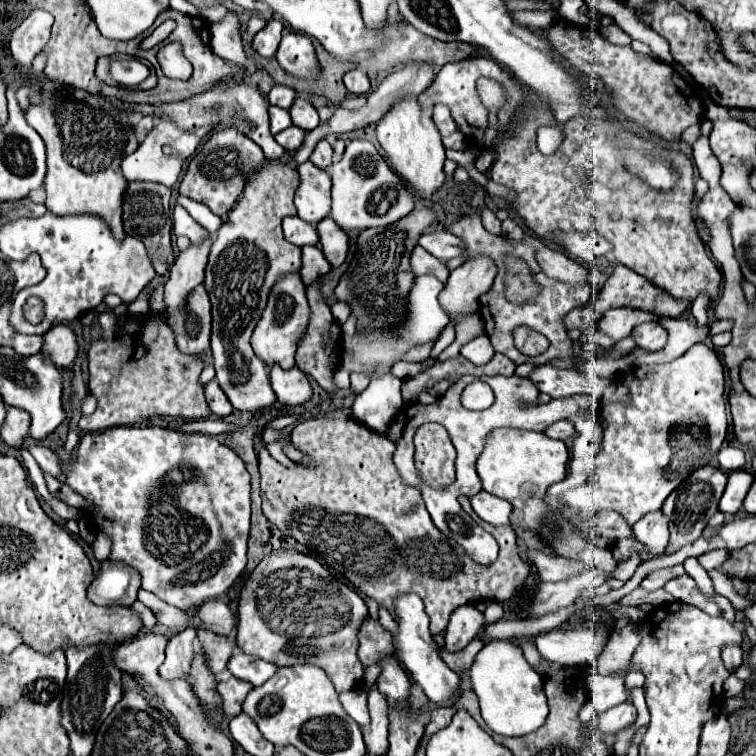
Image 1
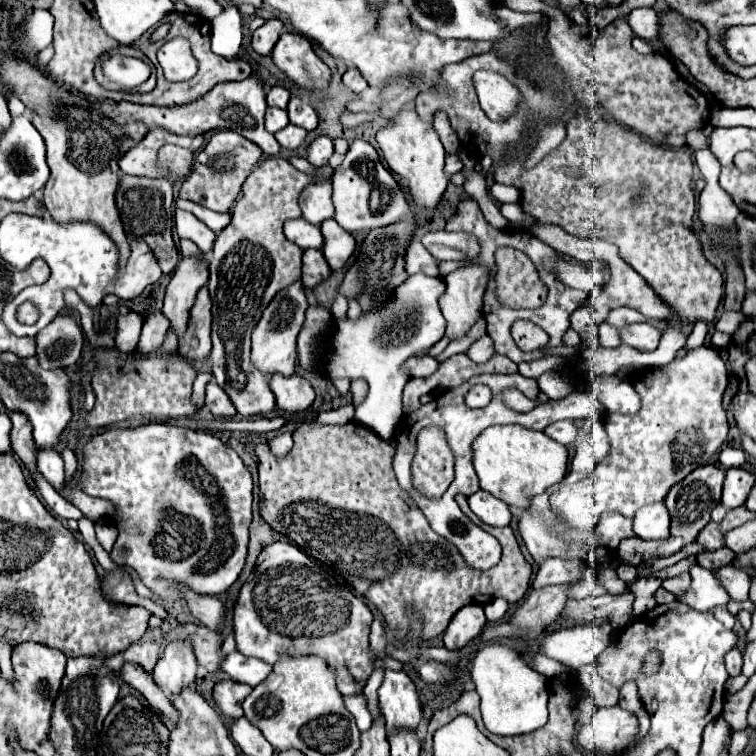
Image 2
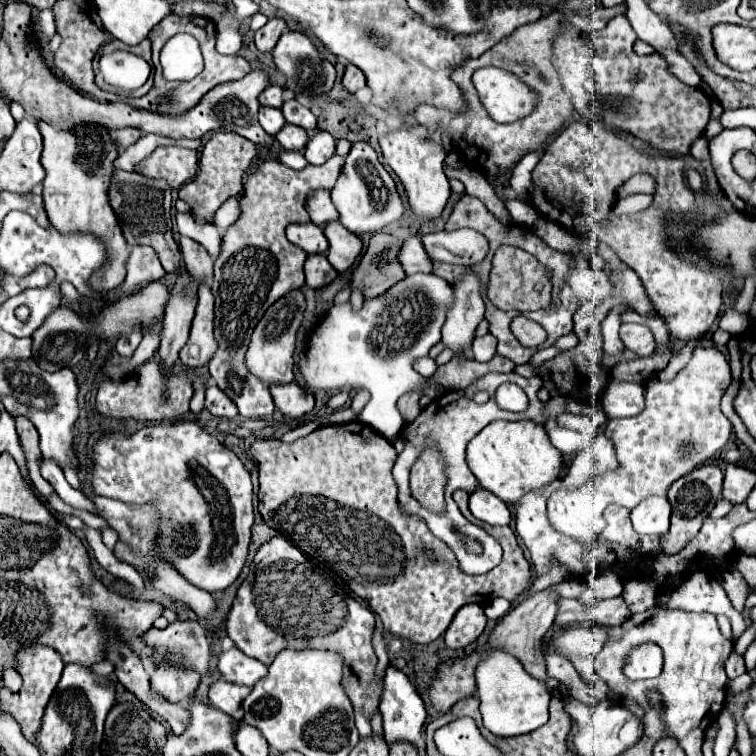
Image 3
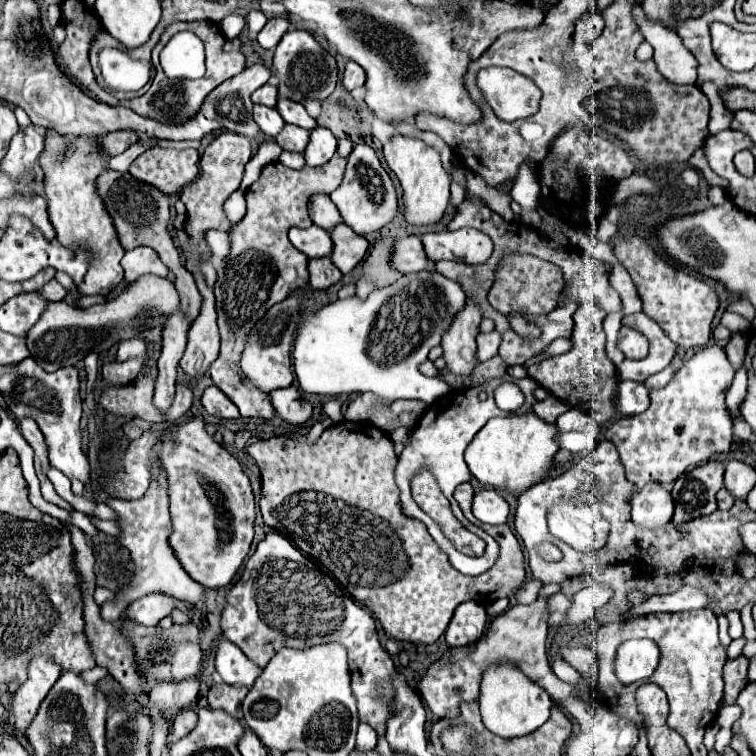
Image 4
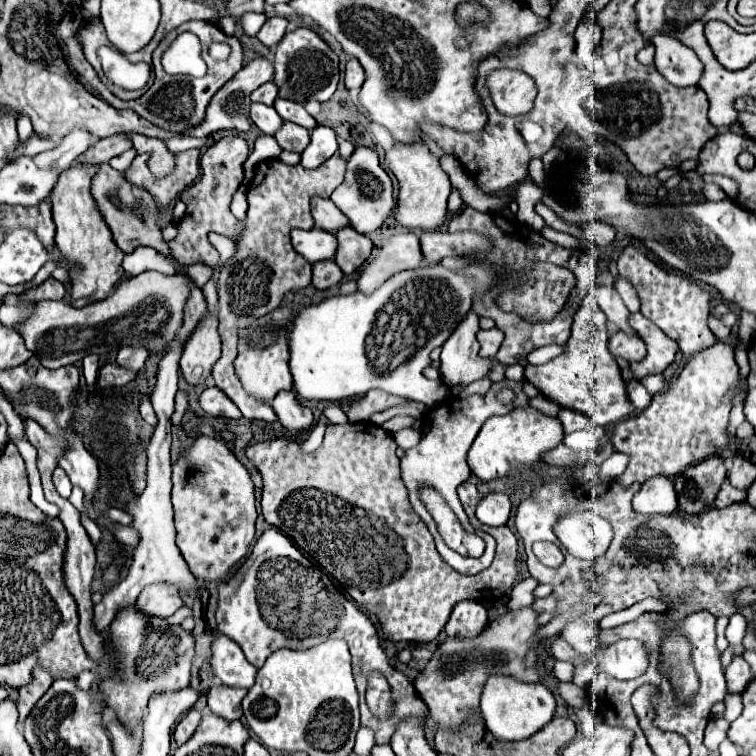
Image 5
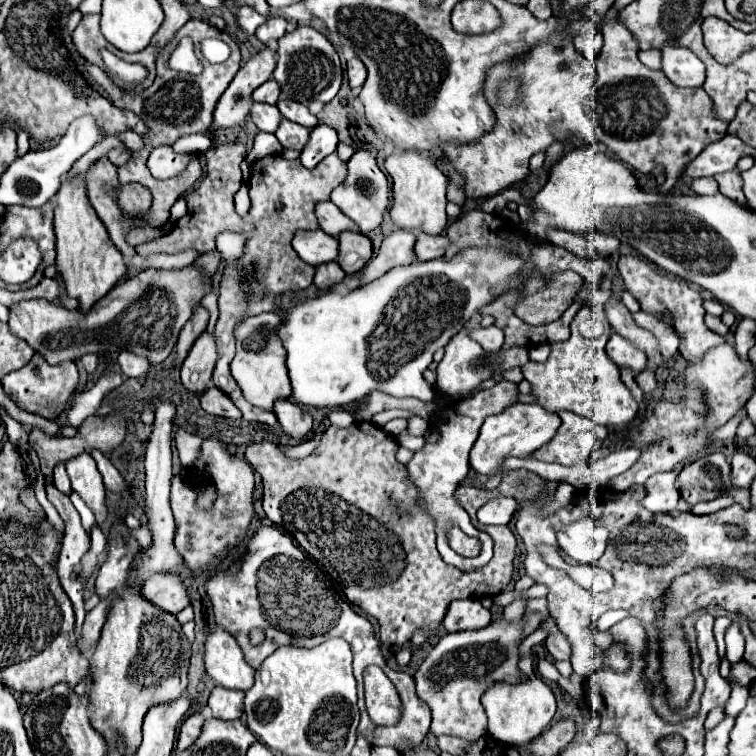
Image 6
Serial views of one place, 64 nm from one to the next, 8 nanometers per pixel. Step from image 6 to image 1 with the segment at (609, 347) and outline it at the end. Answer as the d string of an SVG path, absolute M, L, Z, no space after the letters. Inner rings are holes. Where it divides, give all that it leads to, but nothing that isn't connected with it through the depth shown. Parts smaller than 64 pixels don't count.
M646 322L646 324L638 324L632 330L632 338L644 350L662 350L666 346L668 332L658 322Z

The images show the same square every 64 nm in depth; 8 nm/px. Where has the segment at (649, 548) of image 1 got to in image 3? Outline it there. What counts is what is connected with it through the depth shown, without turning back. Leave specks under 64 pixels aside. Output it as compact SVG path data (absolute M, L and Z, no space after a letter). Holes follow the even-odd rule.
M650 496L632 510L632 524L642 534L666 534L670 528L670 502L666 496Z

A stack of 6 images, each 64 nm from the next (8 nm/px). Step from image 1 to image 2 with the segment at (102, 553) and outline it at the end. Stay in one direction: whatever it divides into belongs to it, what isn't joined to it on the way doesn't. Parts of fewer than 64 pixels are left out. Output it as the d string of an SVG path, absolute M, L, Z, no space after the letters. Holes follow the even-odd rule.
M96 522L96 538L100 542L100 546L110 552L112 550L112 544L116 540L116 528L110 526L110 524L104 524L104 522Z

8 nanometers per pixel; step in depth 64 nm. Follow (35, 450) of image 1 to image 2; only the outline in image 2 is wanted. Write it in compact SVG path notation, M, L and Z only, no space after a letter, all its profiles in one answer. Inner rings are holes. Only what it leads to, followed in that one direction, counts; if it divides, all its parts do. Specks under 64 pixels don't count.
M40 448L36 452L36 466L42 472L42 476L54 486L54 488L64 488L66 476L64 476L64 460L56 450L46 450Z

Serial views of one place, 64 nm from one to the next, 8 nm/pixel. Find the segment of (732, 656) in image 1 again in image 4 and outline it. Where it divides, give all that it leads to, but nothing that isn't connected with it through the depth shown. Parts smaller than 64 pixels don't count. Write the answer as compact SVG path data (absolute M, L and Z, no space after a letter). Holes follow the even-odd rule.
M738 656L734 660L728 660L724 666L724 700L721 706L734 704L740 690L744 688L744 680L746 680L746 672L748 672L748 660L744 656Z

